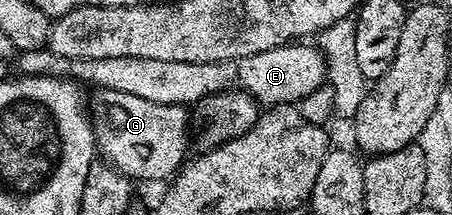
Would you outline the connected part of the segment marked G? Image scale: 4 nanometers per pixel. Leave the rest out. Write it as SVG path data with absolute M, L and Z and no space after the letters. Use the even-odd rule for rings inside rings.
M99 89L94 94L89 99L89 118L95 128L95 146L103 143L99 155L132 181L170 180L188 158L187 147L183 144L183 122L187 119L188 108L145 101L145 97L133 97L133 93Z

